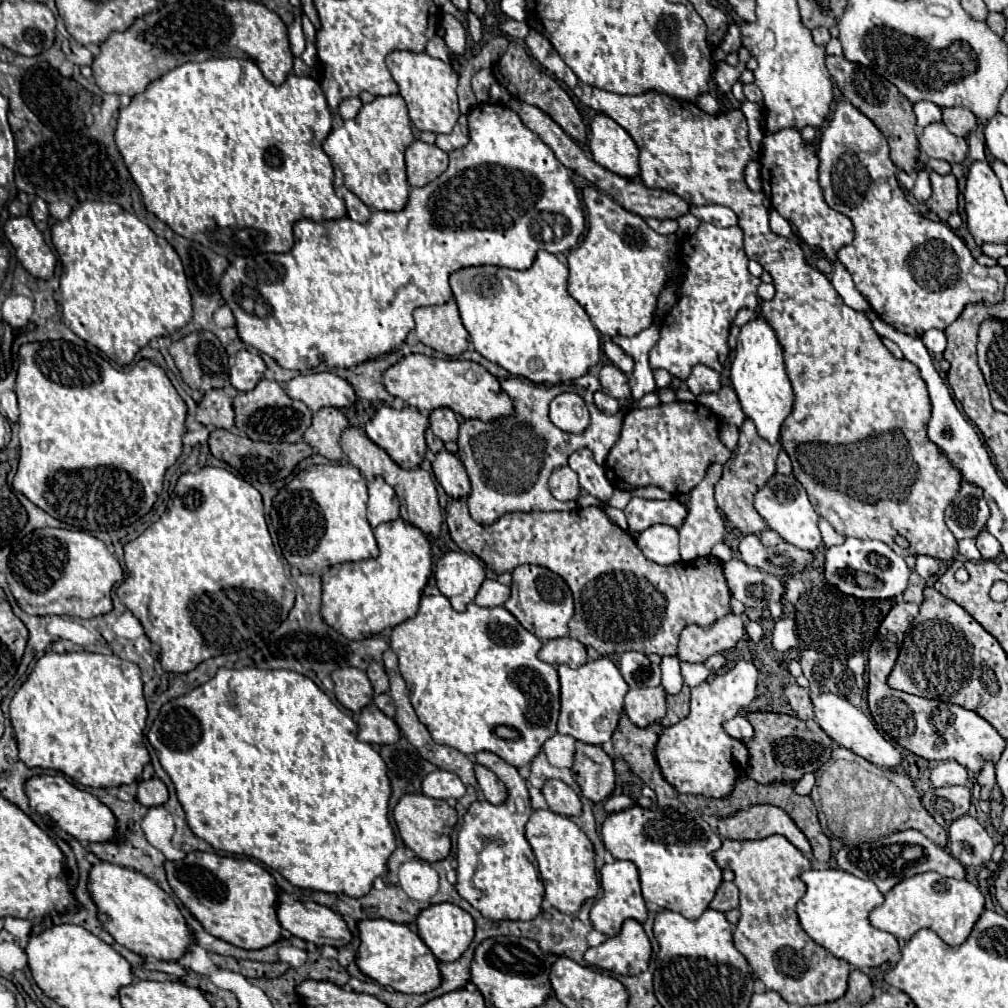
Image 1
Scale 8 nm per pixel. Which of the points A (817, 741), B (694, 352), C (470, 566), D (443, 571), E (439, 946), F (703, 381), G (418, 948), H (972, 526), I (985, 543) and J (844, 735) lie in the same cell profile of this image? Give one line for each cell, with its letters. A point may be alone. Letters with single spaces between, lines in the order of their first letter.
A
B
C D
E
F
G
H
I
J

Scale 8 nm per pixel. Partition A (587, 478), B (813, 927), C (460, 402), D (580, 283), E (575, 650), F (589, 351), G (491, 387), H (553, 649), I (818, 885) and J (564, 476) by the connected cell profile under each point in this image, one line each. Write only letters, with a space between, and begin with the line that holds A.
A
B I
C G
D
E H
F
J

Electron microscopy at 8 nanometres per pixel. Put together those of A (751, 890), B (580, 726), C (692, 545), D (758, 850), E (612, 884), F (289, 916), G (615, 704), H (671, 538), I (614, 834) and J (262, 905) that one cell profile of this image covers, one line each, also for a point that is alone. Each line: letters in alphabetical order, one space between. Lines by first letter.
A D
B G
C
E
F
H
I
J

